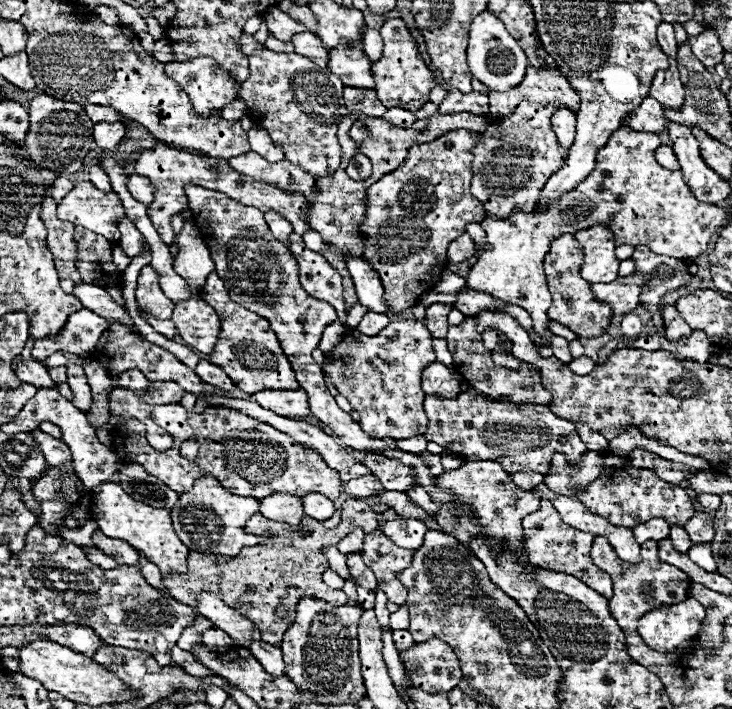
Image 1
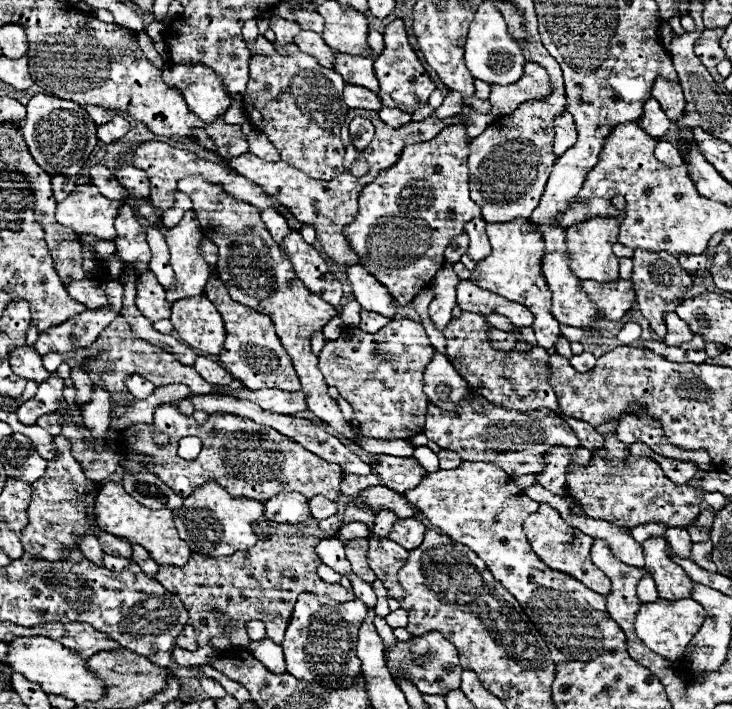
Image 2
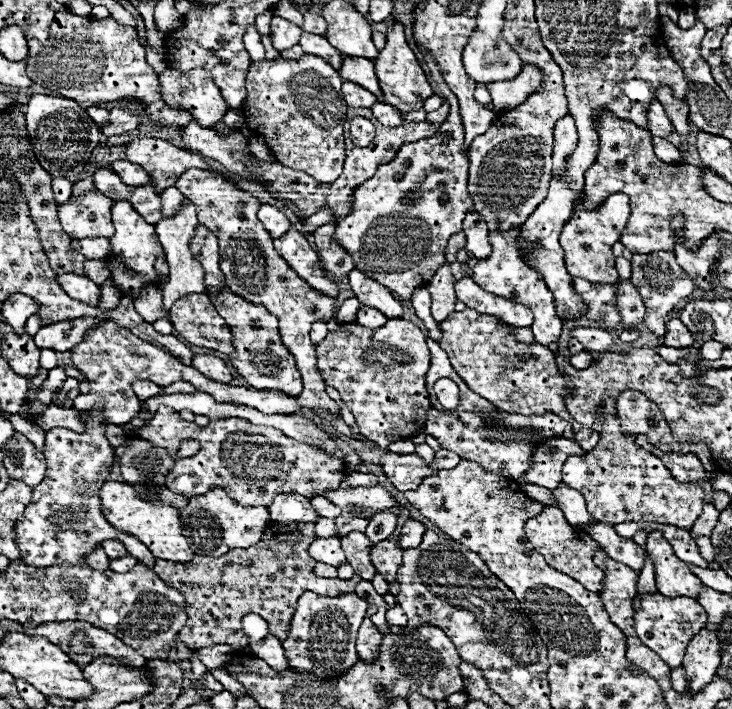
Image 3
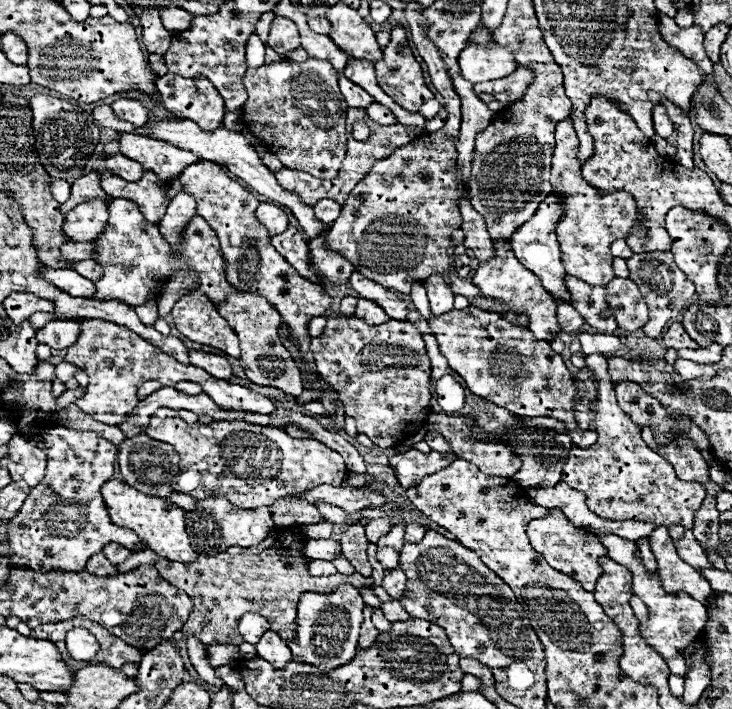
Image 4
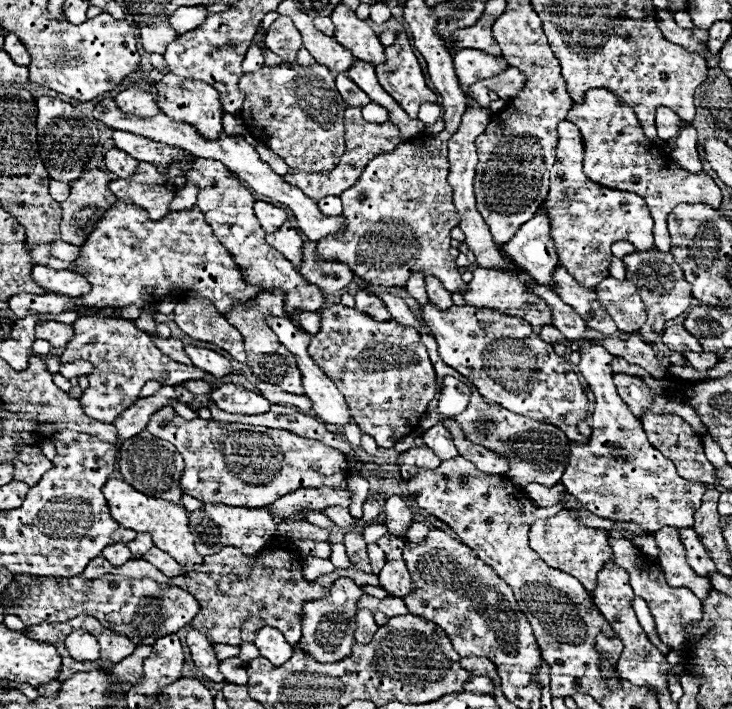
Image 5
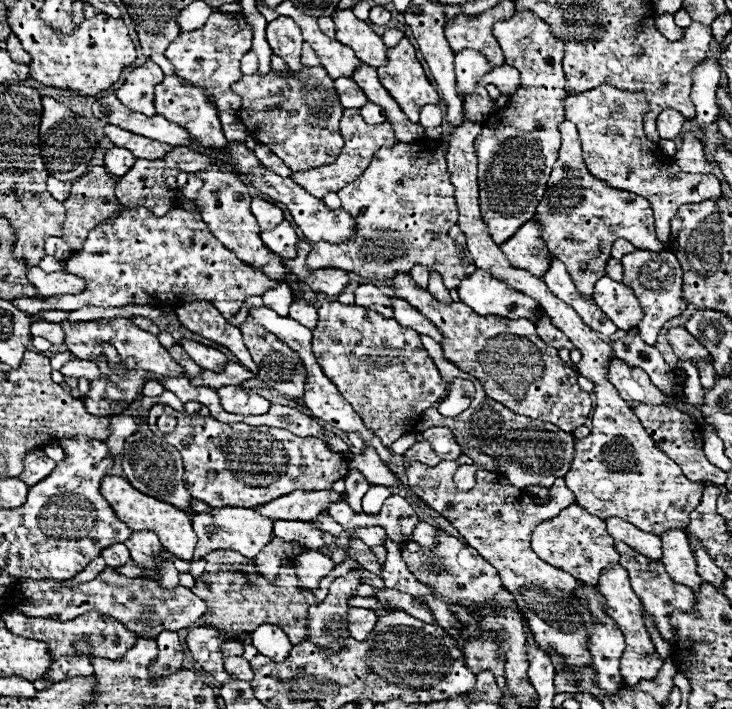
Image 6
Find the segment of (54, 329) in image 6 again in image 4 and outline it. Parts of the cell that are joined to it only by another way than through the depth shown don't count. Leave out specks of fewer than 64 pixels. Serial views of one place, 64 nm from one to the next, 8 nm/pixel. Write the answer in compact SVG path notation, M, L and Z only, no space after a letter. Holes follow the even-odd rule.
M52 320L36 332L36 340L54 350L64 350L78 340L78 320Z

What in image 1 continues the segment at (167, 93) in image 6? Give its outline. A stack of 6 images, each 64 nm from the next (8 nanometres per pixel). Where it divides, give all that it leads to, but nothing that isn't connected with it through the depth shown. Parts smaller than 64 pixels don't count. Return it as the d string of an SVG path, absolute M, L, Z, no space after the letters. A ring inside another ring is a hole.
M210 58L170 62L166 64L166 74L188 92L194 110L202 116L208 116L212 110L220 110L230 104L230 100L238 98L240 84L234 84L234 78L228 72L222 72Z

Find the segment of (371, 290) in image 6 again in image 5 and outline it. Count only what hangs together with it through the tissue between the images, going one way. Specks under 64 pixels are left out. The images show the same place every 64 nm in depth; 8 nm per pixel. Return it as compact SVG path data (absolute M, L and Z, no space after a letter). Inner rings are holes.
M358 290L356 294L356 308L358 312L366 312L368 316L374 316L374 320L390 320L392 316L388 314L386 306L382 304L382 300L366 290Z

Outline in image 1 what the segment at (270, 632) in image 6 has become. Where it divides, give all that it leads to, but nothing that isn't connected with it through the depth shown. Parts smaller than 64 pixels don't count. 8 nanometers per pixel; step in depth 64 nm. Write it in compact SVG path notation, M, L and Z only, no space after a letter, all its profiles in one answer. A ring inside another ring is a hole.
M254 640L250 646L250 652L254 658L264 666L266 672L272 676L282 676L284 674L284 660L282 660L282 650L278 646L266 644L262 640Z

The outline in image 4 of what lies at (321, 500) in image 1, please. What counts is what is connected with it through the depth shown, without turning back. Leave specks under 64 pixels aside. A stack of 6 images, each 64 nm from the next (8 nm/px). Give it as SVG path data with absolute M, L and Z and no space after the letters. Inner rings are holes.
M318 504L316 508L332 524L344 524L346 522L346 512L342 512L342 508L334 508L332 504Z

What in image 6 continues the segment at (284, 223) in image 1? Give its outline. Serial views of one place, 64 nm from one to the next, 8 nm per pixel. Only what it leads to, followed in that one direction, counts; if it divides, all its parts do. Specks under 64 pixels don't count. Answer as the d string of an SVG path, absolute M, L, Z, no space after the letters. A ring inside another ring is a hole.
M252 198L252 214L256 216L262 230L276 228L284 220L284 212L262 198Z

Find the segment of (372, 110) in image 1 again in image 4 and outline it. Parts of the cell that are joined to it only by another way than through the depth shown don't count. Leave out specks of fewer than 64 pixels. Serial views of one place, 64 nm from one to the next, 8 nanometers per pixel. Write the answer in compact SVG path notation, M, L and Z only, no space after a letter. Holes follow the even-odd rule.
M344 76L340 78L338 84L340 84L340 90L342 90L350 108L368 108L374 102L374 98L370 98L366 90L358 88L356 84L350 84L350 80L346 80Z

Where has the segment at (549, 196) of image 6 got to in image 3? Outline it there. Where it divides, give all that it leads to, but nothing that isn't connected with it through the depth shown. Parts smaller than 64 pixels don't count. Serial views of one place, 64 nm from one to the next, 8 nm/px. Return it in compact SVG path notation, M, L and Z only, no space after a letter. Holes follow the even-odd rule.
M564 116L562 120L556 122L556 128L554 128L554 152L552 152L552 172L558 174L564 170L566 166L566 158L568 154L576 148L578 144L578 132L576 132L576 126L574 126L574 120L572 116ZM626 194L610 196L598 210L584 210L582 202L576 200L570 220L566 222L560 244L566 252L566 268L574 278L586 278L596 284L614 284L618 280L618 272L614 268L614 254L612 244L620 240L624 226L630 216L630 200Z

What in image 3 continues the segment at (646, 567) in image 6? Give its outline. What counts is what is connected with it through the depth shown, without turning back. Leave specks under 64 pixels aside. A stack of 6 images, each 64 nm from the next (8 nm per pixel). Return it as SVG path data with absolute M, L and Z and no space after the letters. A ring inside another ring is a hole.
M594 522L594 524L586 524L582 526L584 532L590 532L590 536L594 536L594 540L598 540L598 544L608 552L610 558L634 568L636 572L640 572L644 568L644 550L628 538L622 538L612 524L606 522ZM646 594L642 596L642 608L636 612L634 616L634 628L638 638L656 654L662 656L662 660L676 669L682 664L684 652L688 642L694 638L694 634L698 634L706 624L706 612L704 608L694 600L694 598L666 598L662 594Z

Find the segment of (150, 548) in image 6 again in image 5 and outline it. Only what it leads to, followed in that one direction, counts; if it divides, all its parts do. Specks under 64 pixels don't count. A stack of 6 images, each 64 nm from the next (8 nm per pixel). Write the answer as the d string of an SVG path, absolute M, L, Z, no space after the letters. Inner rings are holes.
M138 534L136 540L132 540L132 542L128 544L128 548L132 550L132 556L134 556L134 558L142 558L144 552L146 552L148 548L152 548L152 546L154 546L154 544L152 544L150 534Z

